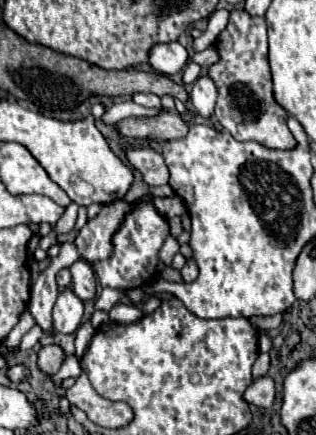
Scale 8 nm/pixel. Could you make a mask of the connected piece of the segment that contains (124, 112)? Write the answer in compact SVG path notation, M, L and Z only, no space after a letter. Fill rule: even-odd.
M131 99L114 104L101 117L105 124L115 124L127 117L152 117L163 111L162 108L145 108L135 104Z

